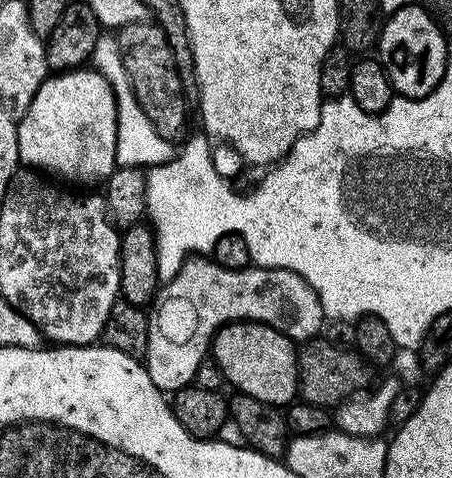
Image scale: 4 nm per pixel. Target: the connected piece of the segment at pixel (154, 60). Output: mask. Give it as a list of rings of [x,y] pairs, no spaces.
[[[147,20],[117,27],[116,37],[132,92],[139,102],[139,107],[144,110],[144,115],[151,121],[152,128],[160,137],[169,140],[177,140],[178,137],[181,139],[187,133],[188,95],[182,89],[182,81],[178,75],[176,60],[172,56],[172,48],[170,41],[166,39],[166,33],[162,31],[161,26]]]

